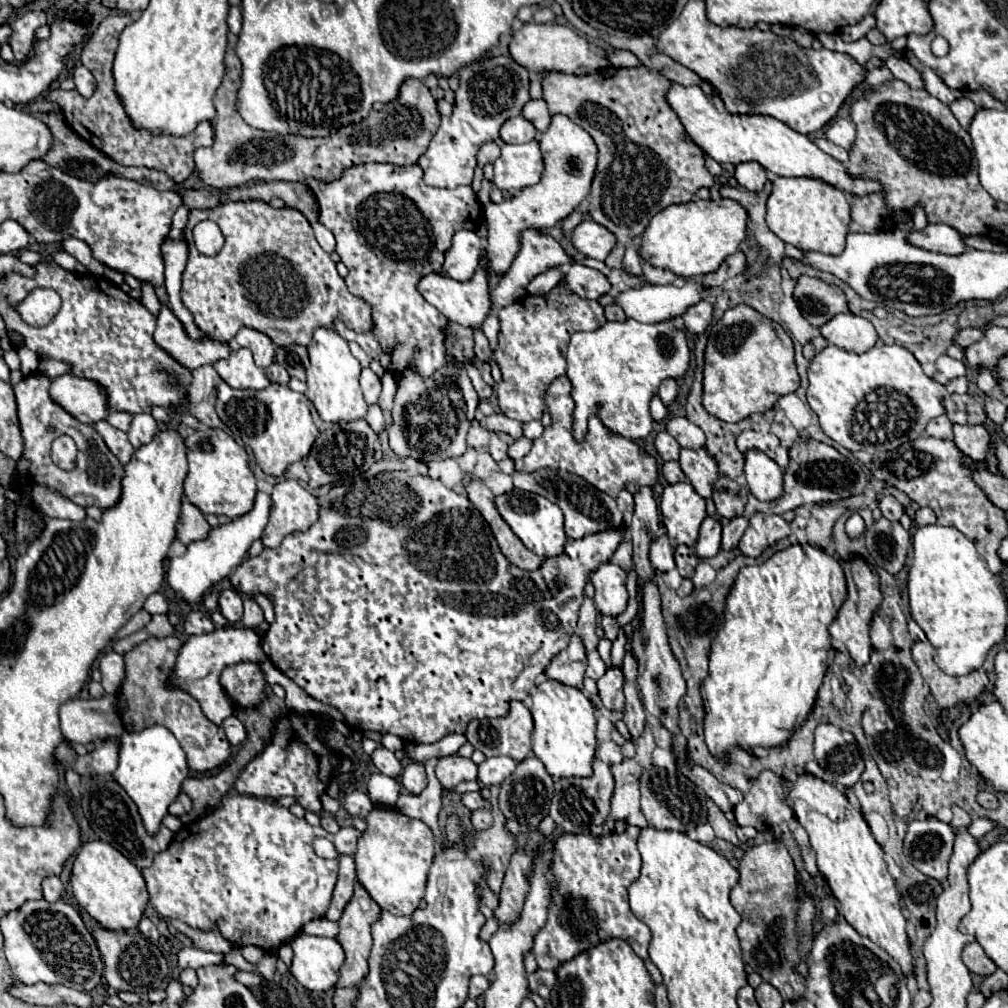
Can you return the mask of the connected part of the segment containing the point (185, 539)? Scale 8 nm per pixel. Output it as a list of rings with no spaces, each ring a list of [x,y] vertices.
[[[183,496],[183,506],[181,506],[181,522],[177,526],[177,538],[183,546],[189,546],[193,540],[205,540],[209,536],[209,524],[203,516],[203,512],[193,506],[185,496]]]

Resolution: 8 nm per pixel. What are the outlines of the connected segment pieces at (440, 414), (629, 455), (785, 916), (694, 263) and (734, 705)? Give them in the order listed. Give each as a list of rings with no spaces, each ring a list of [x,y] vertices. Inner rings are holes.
[[[449,322],[445,328],[445,348],[453,360],[453,364],[445,364],[441,372],[429,376],[429,380],[421,380],[413,368],[401,376],[397,382],[395,404],[391,410],[389,446],[399,458],[415,458],[419,462],[459,458],[467,450],[467,430],[475,418],[475,410],[479,404],[479,396],[465,372],[465,364],[471,364],[473,354],[473,328],[461,328],[461,324]]]
[[[559,376],[557,380],[551,382],[551,386],[547,388],[545,400],[549,406],[549,414],[553,418],[553,426],[545,428],[543,436],[533,440],[531,452],[525,458],[521,458],[519,462],[515,462],[517,470],[523,470],[523,472],[533,472],[537,468],[567,470],[567,472],[573,472],[573,474],[585,478],[597,490],[601,490],[613,498],[625,488],[627,482],[633,482],[639,486],[645,486],[645,484],[653,486],[655,484],[655,480],[657,480],[655,458],[641,452],[635,442],[611,434],[595,416],[589,418],[587,438],[581,444],[573,438],[573,434],[571,434],[573,398],[571,398],[571,382],[567,376]]]
[[[763,842],[745,850],[745,854],[739,860],[739,882],[731,888],[731,904],[743,918],[743,922],[737,928],[741,948],[743,948],[743,960],[755,972],[759,972],[765,982],[777,986],[783,1000],[797,1000],[805,994],[805,980],[793,970],[795,964],[799,962],[797,936],[795,936],[795,914],[797,914],[795,896],[797,894],[803,894],[803,890],[801,890],[801,884],[797,882],[793,860],[781,842]]]
[[[697,198],[687,204],[673,204],[665,208],[663,212],[659,212],[649,222],[647,230],[643,232],[641,258],[655,268],[665,268],[679,276],[701,276],[701,274],[715,272],[721,266],[721,260],[725,260],[725,256],[731,256],[733,252],[739,250],[739,244],[747,236],[747,222],[749,222],[749,214],[743,208],[743,204],[739,204],[737,200],[729,200],[729,198],[721,198],[721,200],[699,200]]]
[[[791,544],[789,548],[775,552],[767,562],[757,564],[757,566],[745,566],[739,570],[735,584],[727,596],[727,604],[725,604],[725,624],[719,630],[719,634],[715,636],[713,644],[711,644],[711,654],[709,654],[709,676],[705,678],[703,686],[701,686],[701,696],[705,702],[705,742],[707,748],[711,750],[711,754],[723,758],[727,756],[729,746],[741,746],[745,750],[751,750],[753,746],[761,746],[761,748],[773,748],[773,746],[783,746],[793,732],[803,724],[803,720],[807,718],[807,714],[813,710],[819,688],[823,684],[825,672],[827,672],[827,652],[831,648],[831,636],[829,636],[829,624],[835,620],[841,604],[847,598],[847,586],[845,586],[845,574],[841,564],[827,554],[823,548],[817,548],[813,544]]]

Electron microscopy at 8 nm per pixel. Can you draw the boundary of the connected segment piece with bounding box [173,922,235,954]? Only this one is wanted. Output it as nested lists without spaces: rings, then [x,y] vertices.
[[[173,922],[173,924],[175,924],[177,930],[181,930],[183,934],[187,934],[189,938],[193,938],[193,942],[195,942],[197,948],[211,950],[211,952],[223,952],[223,954],[227,954],[227,952],[231,952],[235,948],[235,944],[231,944],[229,940],[225,940],[221,936],[221,932],[217,930],[217,926],[213,926],[209,930],[197,930],[197,928],[191,928],[191,926],[183,924],[183,922]]]

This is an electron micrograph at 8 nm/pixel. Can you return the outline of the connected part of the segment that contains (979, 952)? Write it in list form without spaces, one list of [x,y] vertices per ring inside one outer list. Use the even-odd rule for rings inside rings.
[[[971,942],[963,948],[963,962],[973,974],[979,974],[979,976],[989,976],[997,970],[997,964],[989,960],[985,950],[977,942]]]

